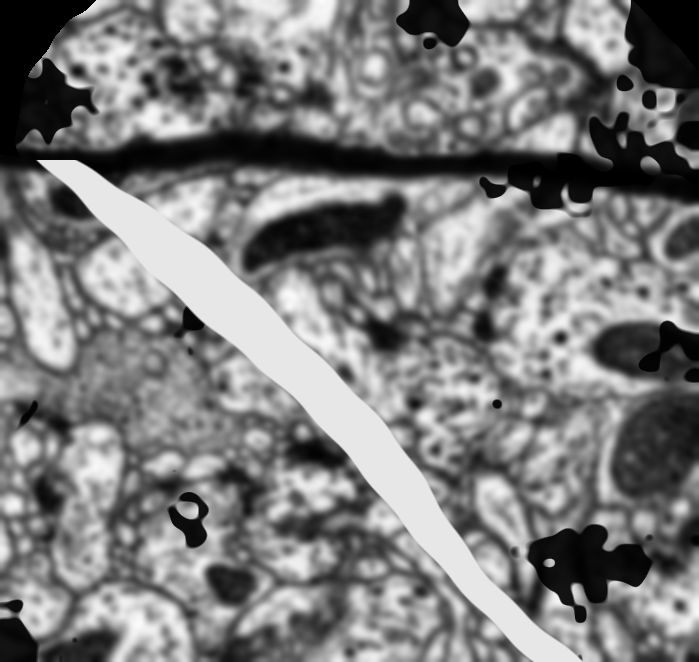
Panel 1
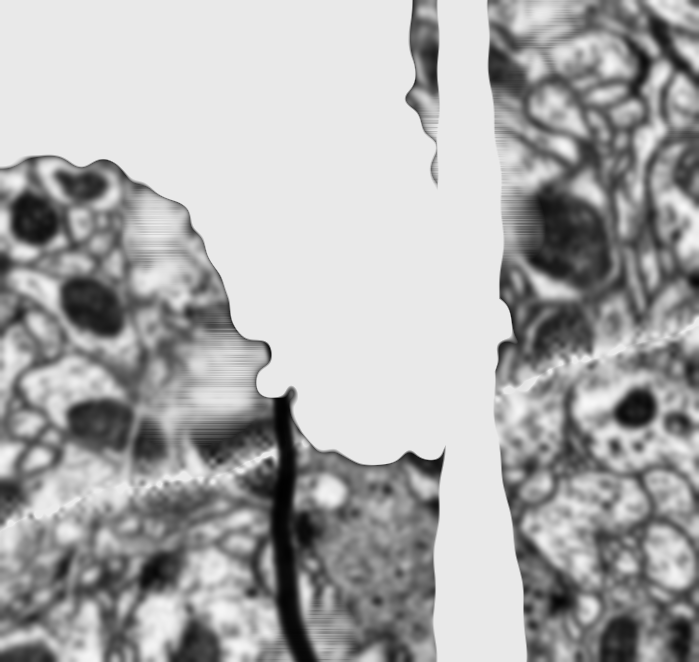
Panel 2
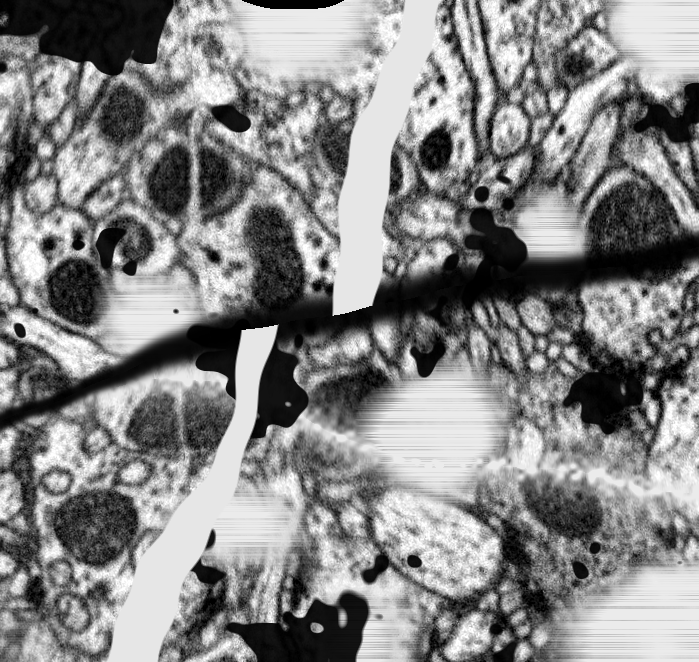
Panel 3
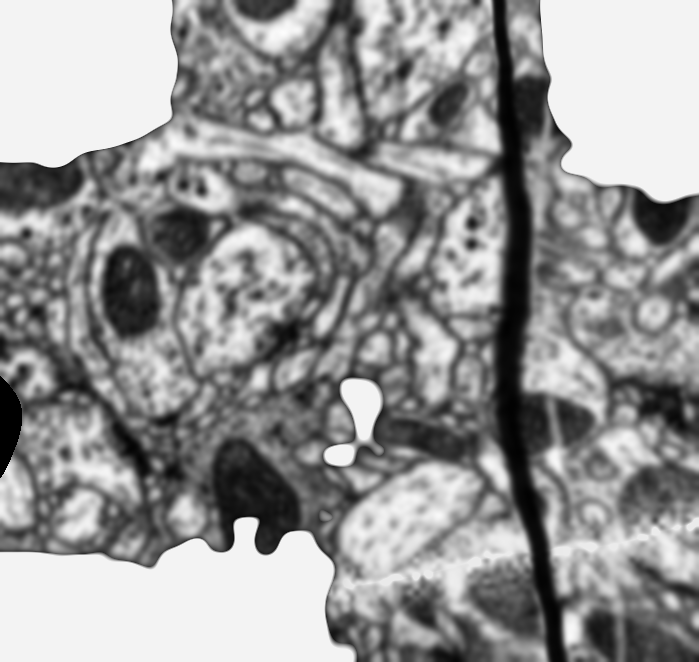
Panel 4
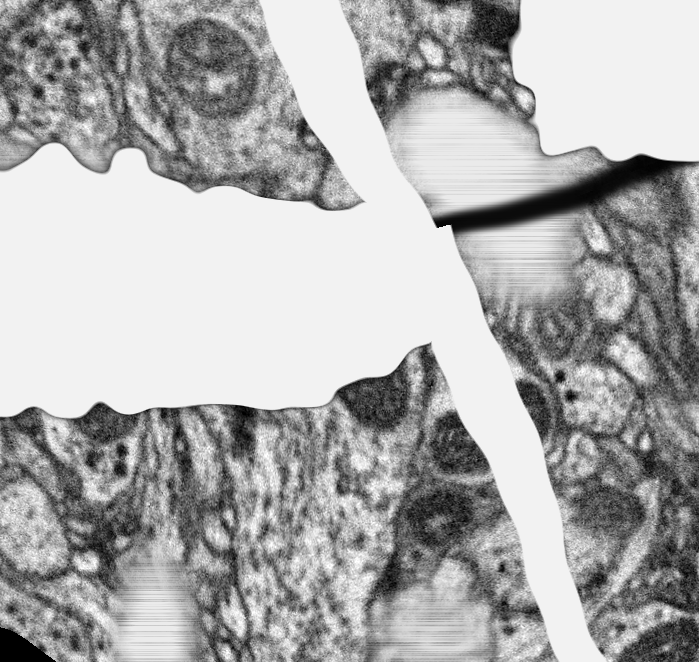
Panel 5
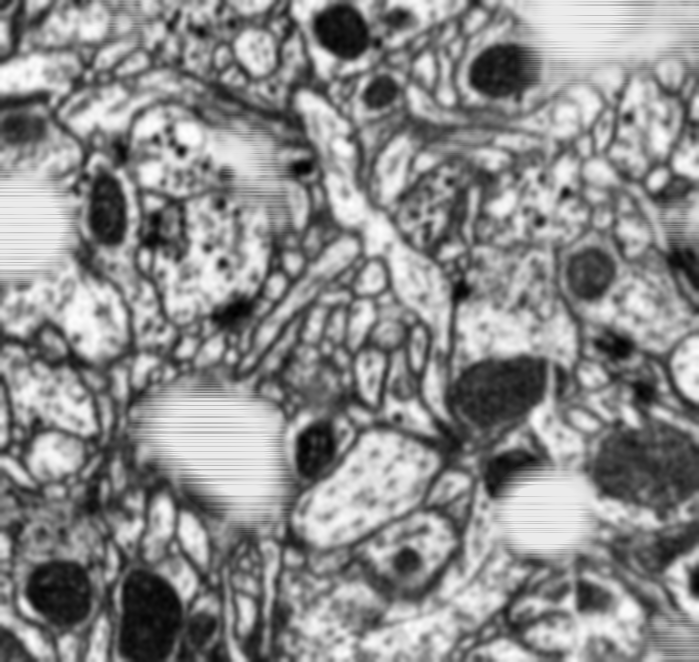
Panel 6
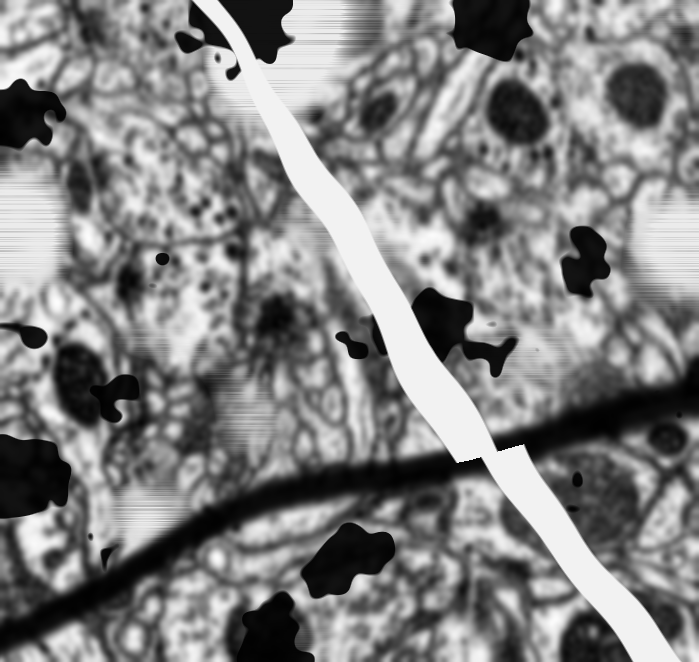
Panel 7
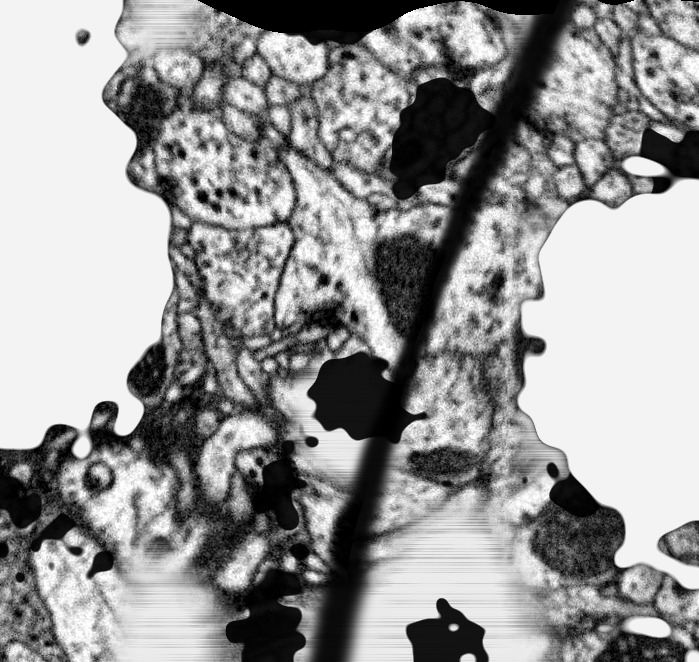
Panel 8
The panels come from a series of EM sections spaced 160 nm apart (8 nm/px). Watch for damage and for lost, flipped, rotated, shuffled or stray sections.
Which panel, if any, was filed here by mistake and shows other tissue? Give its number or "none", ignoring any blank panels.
5

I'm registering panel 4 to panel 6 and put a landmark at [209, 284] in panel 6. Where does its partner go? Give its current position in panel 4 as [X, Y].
[235, 327]

